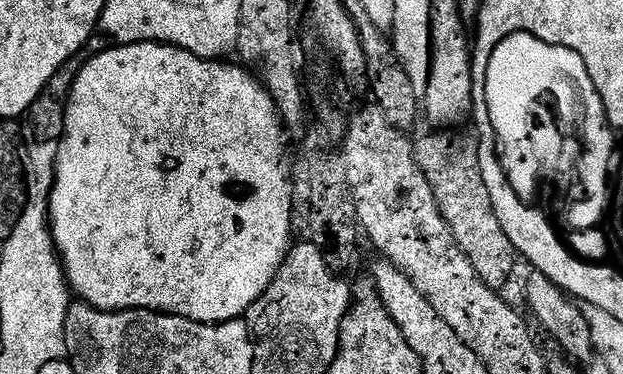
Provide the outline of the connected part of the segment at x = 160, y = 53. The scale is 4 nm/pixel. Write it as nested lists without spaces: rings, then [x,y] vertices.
[[[134,42],[128,46],[122,44],[112,45],[110,49],[103,50],[95,58],[89,59],[80,68],[75,82],[71,86],[67,97],[66,114],[64,116],[64,132],[58,140],[59,151],[57,152],[57,164],[55,165],[55,187],[51,190],[51,236],[55,239],[55,248],[62,261],[63,269],[67,275],[68,287],[82,301],[95,306],[98,310],[158,310],[161,314],[176,314],[182,318],[188,318],[194,322],[234,322],[246,315],[247,309],[261,297],[265,288],[273,280],[281,268],[281,264],[287,258],[287,252],[293,245],[293,223],[291,212],[295,196],[295,183],[293,181],[293,166],[287,162],[287,138],[282,118],[275,101],[269,96],[269,92],[260,84],[254,74],[248,72],[242,65],[230,66],[227,60],[212,60],[198,58],[189,52],[185,52],[176,46],[166,46],[163,42]]]

